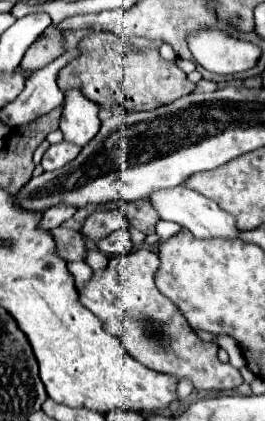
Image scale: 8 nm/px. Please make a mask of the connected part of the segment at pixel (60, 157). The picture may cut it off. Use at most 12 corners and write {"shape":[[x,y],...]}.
{"shape":[[61,141],[45,151],[41,165],[45,171],[67,165],[81,147]]}

